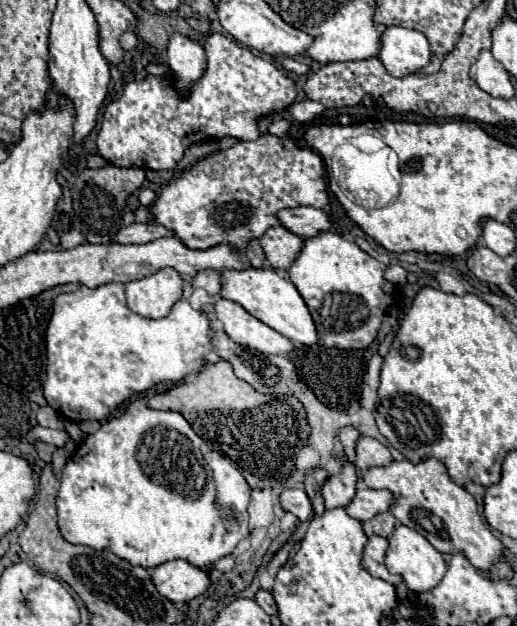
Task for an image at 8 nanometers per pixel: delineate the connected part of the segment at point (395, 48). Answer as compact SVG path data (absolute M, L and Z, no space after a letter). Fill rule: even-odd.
M386 27L382 33L382 51L378 59L390 75L406 77L426 67L432 59L432 51L422 31L406 27Z

